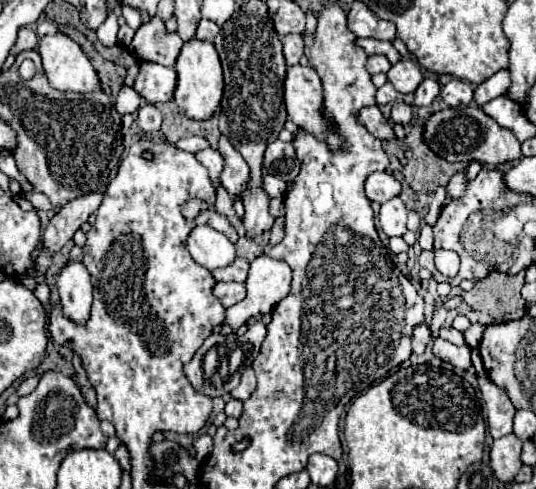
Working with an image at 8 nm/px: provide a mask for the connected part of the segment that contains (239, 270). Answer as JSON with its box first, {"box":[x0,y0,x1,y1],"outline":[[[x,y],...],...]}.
{"box":[214,258,250,282],"outline":[[[236,258],[230,266],[226,268],[218,268],[214,270],[214,278],[218,282],[246,282],[246,274],[248,274],[248,268],[250,268],[250,262],[244,260],[244,258]]]}

